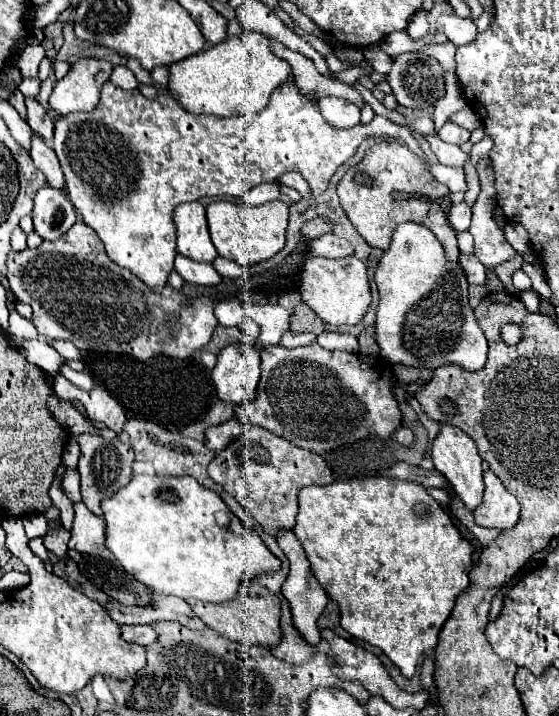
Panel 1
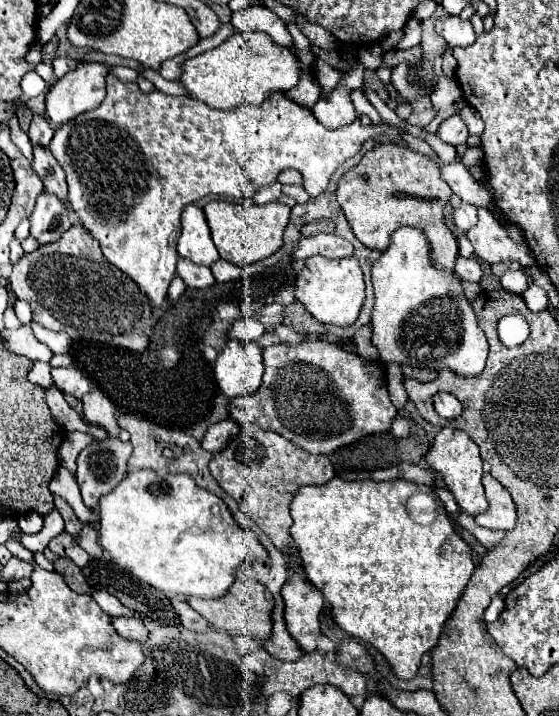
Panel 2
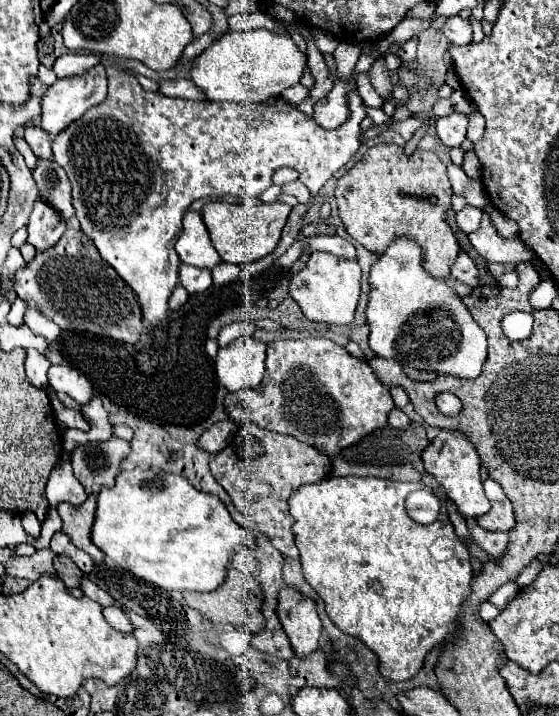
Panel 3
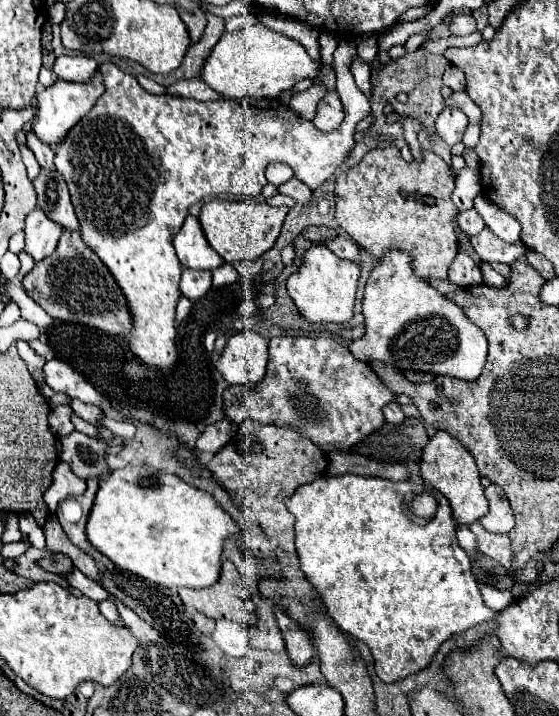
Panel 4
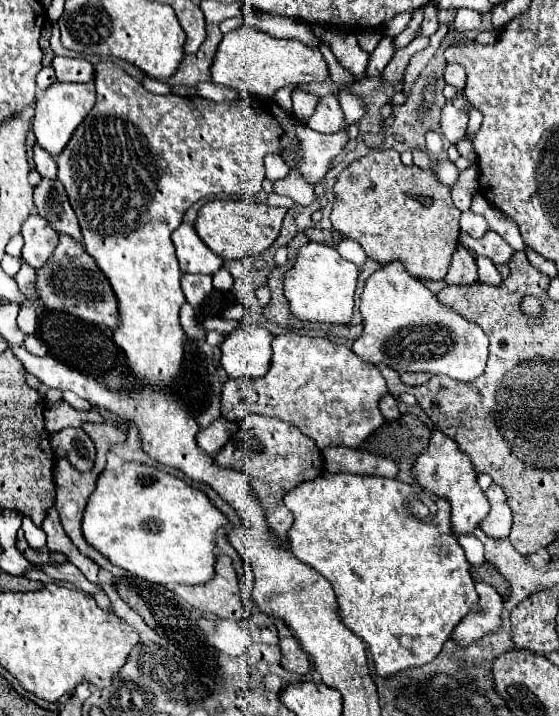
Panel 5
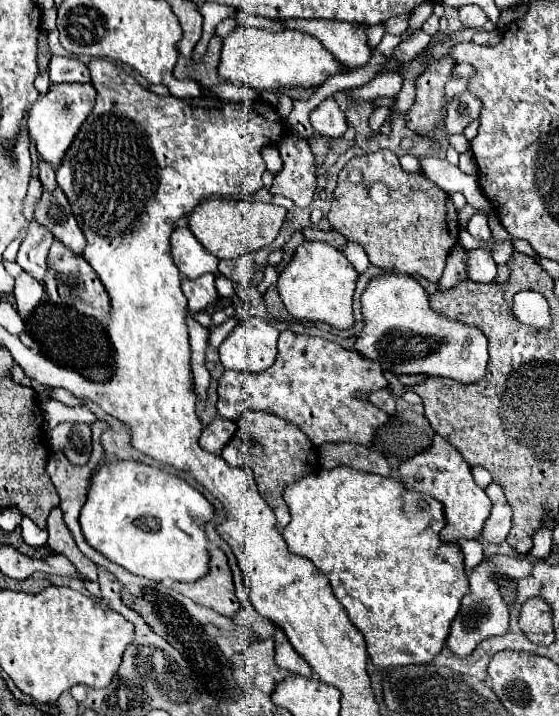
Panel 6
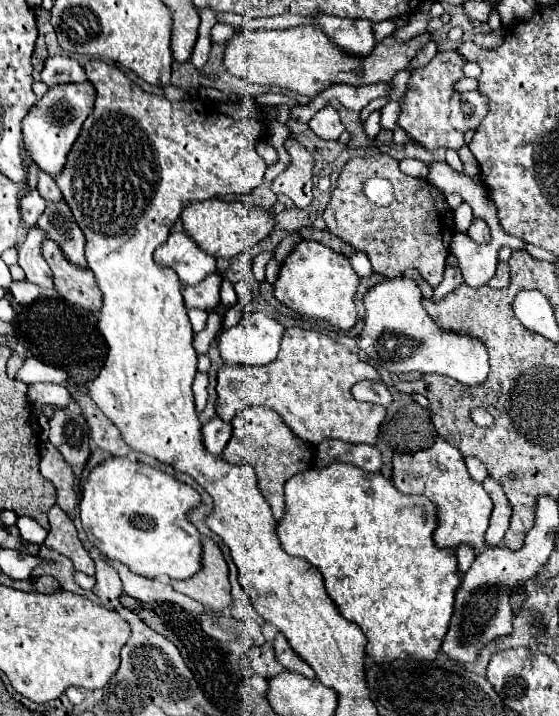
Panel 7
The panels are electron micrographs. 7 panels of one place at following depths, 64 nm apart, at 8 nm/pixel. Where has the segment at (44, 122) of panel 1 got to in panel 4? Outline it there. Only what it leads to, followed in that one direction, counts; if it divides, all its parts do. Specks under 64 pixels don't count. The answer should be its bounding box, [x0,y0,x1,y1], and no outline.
[26,130,54,170]

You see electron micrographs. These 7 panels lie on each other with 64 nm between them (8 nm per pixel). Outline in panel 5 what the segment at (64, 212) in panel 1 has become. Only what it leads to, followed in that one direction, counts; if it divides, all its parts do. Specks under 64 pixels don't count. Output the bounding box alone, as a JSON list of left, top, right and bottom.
[22,212,60,270]

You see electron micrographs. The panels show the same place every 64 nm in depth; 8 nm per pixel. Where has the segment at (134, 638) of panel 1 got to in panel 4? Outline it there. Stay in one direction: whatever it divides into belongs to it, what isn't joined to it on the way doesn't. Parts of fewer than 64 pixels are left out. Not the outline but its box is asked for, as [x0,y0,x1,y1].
[100,600,124,626]

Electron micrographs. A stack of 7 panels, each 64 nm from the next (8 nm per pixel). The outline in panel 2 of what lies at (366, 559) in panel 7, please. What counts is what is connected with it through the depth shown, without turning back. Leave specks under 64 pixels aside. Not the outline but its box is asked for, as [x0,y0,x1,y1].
[290,478,504,680]

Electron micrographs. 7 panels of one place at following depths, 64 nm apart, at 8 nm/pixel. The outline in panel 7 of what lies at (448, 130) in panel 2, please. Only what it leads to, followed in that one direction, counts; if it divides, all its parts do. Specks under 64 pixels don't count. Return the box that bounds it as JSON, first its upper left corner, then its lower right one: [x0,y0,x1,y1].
[450,92,488,132]

